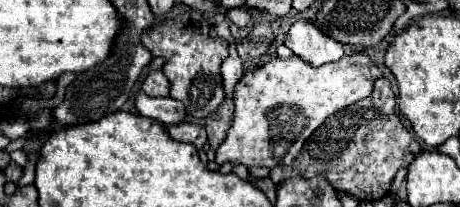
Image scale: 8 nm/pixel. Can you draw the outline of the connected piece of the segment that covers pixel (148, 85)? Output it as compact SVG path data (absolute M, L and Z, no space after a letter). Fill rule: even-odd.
M160 70L150 72L142 84L142 92L146 96L170 96L170 82Z

